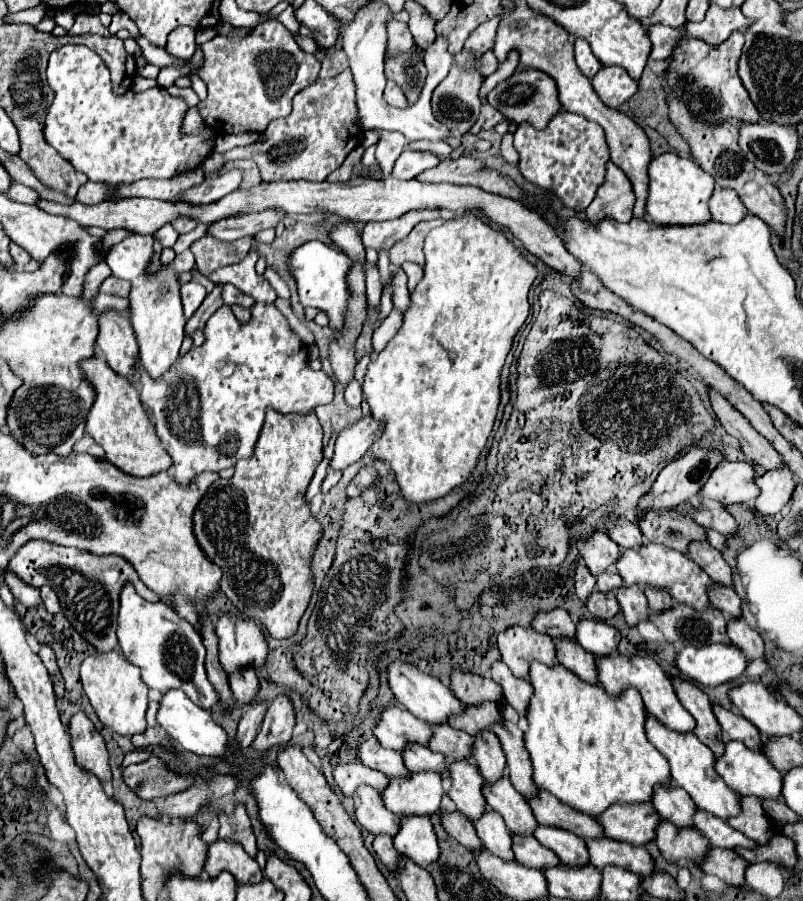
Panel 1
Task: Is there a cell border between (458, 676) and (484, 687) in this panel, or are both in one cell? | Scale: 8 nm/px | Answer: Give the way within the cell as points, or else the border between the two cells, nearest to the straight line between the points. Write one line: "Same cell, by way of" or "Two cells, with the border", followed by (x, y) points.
Same cell, by way of (471, 684)

